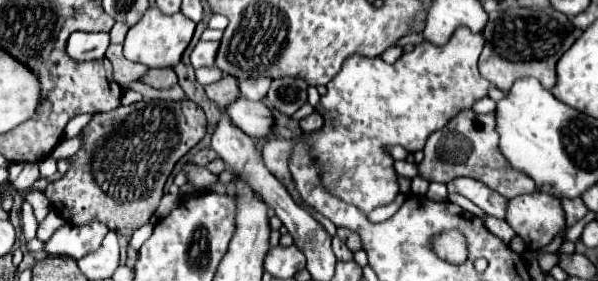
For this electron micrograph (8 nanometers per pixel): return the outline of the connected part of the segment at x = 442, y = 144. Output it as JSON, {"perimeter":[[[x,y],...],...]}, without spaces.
{"perimeter":[[[463,109],[459,111],[447,125],[445,129],[429,135],[425,143],[425,159],[419,163],[421,177],[427,181],[439,181],[439,183],[449,183],[455,177],[471,177],[481,183],[485,183],[489,189],[501,193],[505,199],[533,193],[535,181],[525,175],[523,171],[517,171],[509,165],[505,155],[499,149],[499,135],[495,131],[495,113],[475,113],[473,109]]]}

